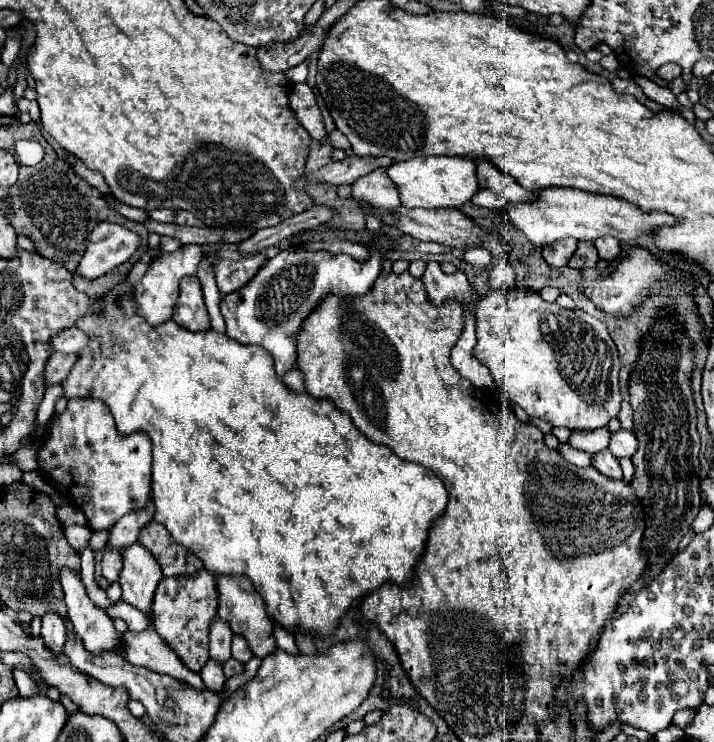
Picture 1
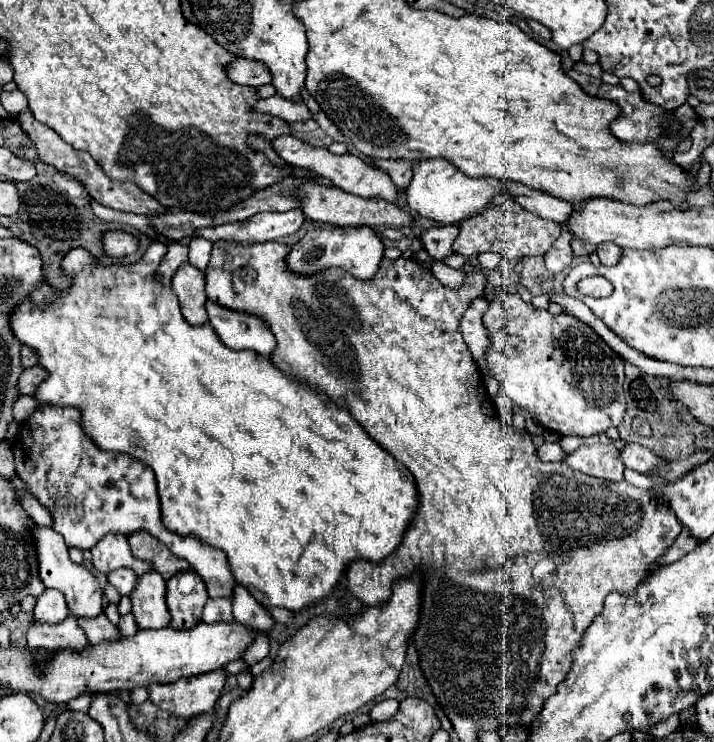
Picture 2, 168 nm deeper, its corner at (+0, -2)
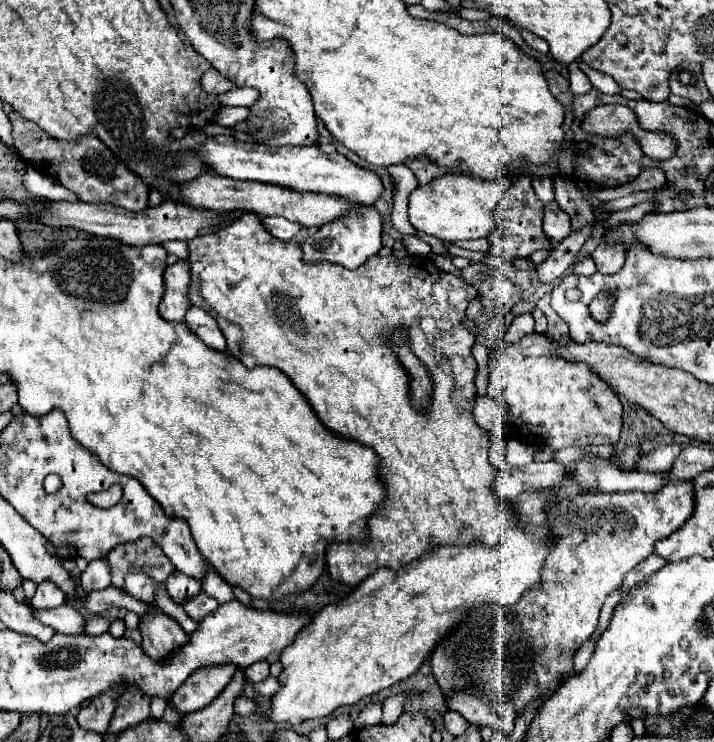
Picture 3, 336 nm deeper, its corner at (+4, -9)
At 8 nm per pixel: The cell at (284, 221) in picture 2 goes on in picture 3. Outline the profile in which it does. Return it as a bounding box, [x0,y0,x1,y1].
[262,216,302,242]

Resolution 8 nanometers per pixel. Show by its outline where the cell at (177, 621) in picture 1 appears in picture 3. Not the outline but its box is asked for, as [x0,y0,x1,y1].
[164,572,202,604]

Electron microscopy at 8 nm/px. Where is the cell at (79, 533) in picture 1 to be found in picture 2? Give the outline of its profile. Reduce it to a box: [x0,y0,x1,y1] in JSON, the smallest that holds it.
[28,523,102,617]

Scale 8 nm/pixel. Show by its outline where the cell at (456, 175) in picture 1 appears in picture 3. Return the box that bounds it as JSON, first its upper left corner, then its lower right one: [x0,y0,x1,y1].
[410,174,512,242]

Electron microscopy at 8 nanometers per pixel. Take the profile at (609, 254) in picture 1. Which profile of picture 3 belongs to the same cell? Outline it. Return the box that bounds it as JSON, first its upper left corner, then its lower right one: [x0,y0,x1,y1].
[592,244,626,274]

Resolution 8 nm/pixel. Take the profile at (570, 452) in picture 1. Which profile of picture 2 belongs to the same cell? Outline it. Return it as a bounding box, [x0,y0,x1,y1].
[538,443,566,461]

